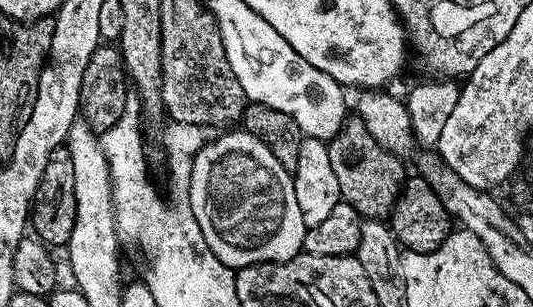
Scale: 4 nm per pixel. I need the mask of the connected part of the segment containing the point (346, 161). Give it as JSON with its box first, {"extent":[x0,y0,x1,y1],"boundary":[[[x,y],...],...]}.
{"extent":[328,118,407,220],"boundary":[[[359,118],[346,119],[345,127],[336,132],[328,141],[328,146],[342,201],[370,220],[392,217],[393,208],[401,196],[401,185],[407,179],[407,171],[401,165],[402,157],[398,153],[388,152],[379,142],[375,142]]]}

